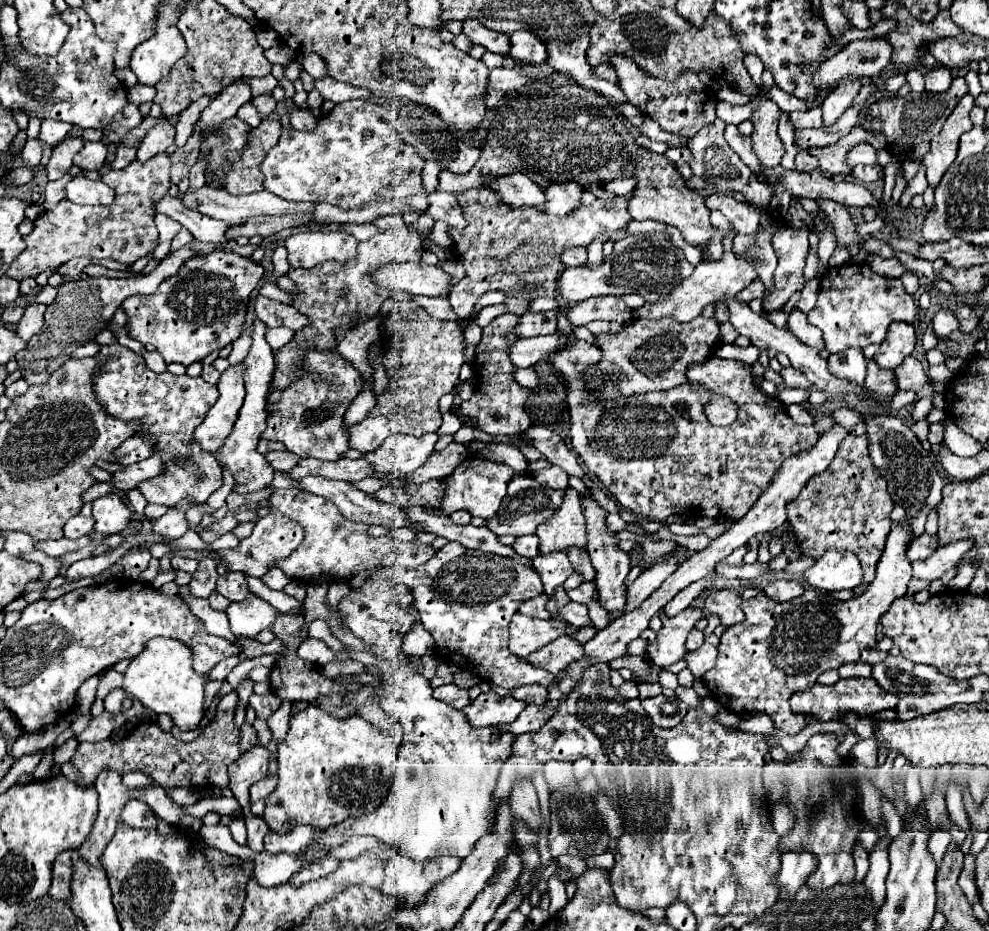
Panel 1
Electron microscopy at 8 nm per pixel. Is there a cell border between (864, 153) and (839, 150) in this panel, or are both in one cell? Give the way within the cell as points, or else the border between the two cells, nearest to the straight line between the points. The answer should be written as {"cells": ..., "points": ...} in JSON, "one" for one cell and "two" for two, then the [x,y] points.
{"cells":"two","points":[[852,168],[845,162],[845,160],[848,158],[848,153],[854,147],[856,147],[857,144],[870,143],[877,150]]}

